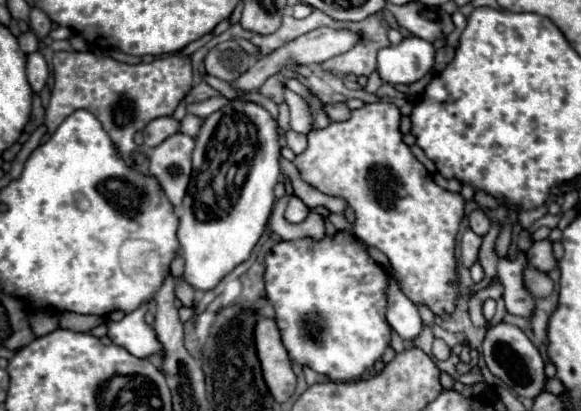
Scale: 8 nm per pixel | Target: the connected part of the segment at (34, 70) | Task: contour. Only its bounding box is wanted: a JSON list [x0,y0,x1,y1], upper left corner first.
[27,51,49,93]

